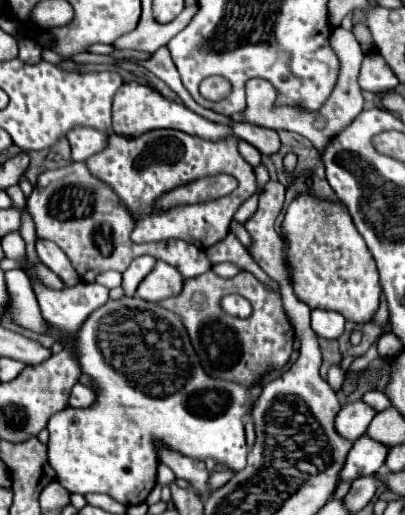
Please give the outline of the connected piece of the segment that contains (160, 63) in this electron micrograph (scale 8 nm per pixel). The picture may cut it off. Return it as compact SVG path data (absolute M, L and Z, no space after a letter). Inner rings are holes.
M161 47L153 57L149 57L149 59L145 61L145 69L149 69L155 77L159 77L161 81L165 81L165 83L167 83L167 85L181 97L181 101L183 101L191 111L203 115L205 119L217 121L217 123L229 123L229 121L231 121L229 117L217 115L217 113L213 113L213 111L209 111L209 109L203 109L201 105L197 105L197 103L193 101L191 95L187 95L185 87L181 85L179 73L177 73L177 69L175 69L175 65L173 65L173 61L171 61L171 57L169 57L167 47Z

